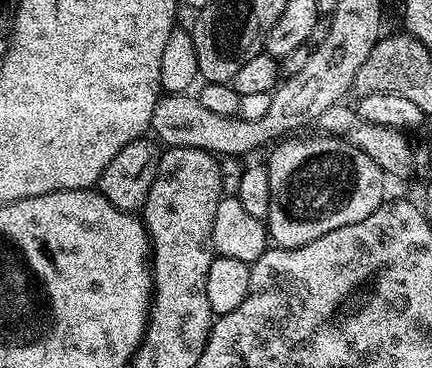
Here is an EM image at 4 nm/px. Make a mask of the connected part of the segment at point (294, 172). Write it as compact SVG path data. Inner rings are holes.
M319 135L320 137L300 137L297 141L294 139L284 139L275 146L276 150L267 154L268 174L270 175L270 211L266 218L266 228L268 236L281 249L293 249L294 247L302 247L306 243L310 243L314 239L322 239L322 235L326 235L326 231L338 231L338 227L346 227L350 223L358 223L362 219L366 219L366 215L370 215L385 200L384 181L386 175L374 163L374 159L370 159L370 155L363 153L358 147L354 147L350 143L346 143L340 137L331 137L329 135Z

